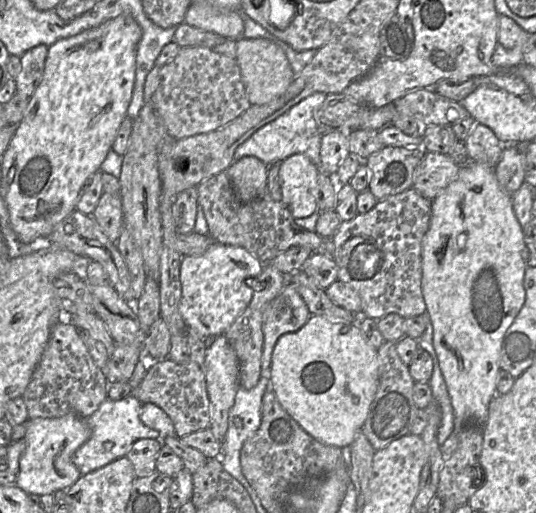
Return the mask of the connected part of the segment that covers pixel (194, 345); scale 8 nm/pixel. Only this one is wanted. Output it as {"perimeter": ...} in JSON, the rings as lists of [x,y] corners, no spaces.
{"perimeter":[[[186,328],[190,357],[186,363],[176,363],[166,358],[151,361],[150,368],[132,395],[142,404],[153,403],[163,409],[172,420],[176,436],[183,438],[188,434],[210,428],[210,400],[206,385],[204,338],[196,330]]]}

